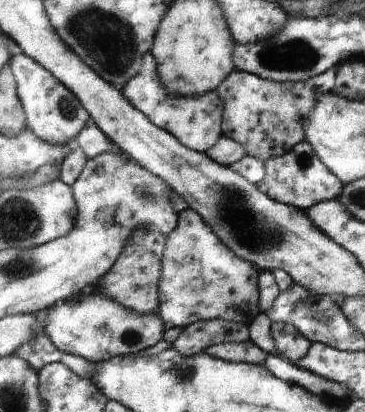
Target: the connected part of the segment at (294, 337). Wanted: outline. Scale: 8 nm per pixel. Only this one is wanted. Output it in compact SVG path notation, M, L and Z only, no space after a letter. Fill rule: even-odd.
M272 322L270 335L277 351L284 359L294 364L307 355L312 344L293 325L287 325L287 323Z

